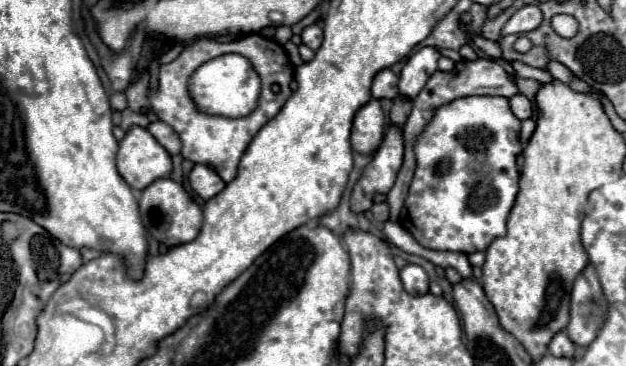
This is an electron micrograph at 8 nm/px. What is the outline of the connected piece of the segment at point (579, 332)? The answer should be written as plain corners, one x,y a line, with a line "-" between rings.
588,264
574,280
566,334
578,348
588,348
596,340
606,318
608,300
606,296
602,296
594,266

